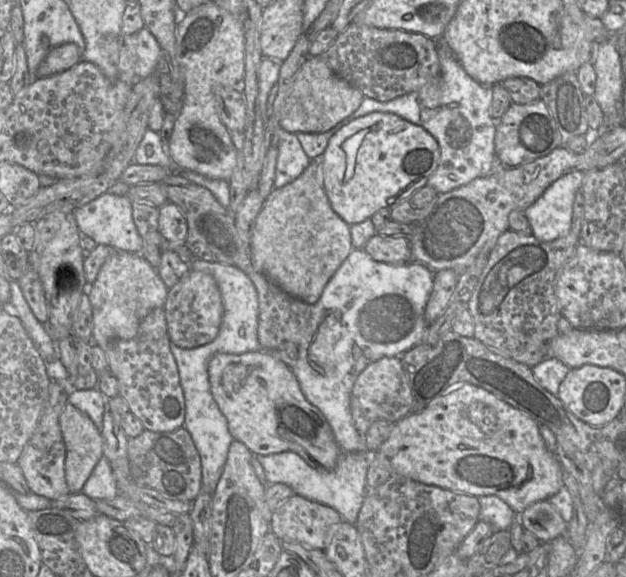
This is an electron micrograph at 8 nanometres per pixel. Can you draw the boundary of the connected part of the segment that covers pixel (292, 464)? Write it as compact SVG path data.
M285 451L270 455L254 455L264 469L268 484L288 485L294 494L335 509L342 519L356 525L367 491L367 473L372 453L342 452L332 470L318 470L308 465L295 452Z

